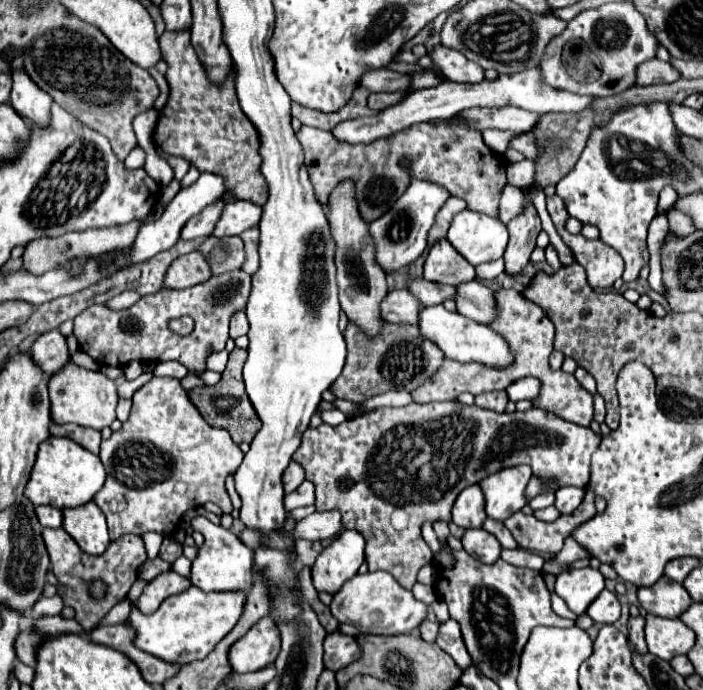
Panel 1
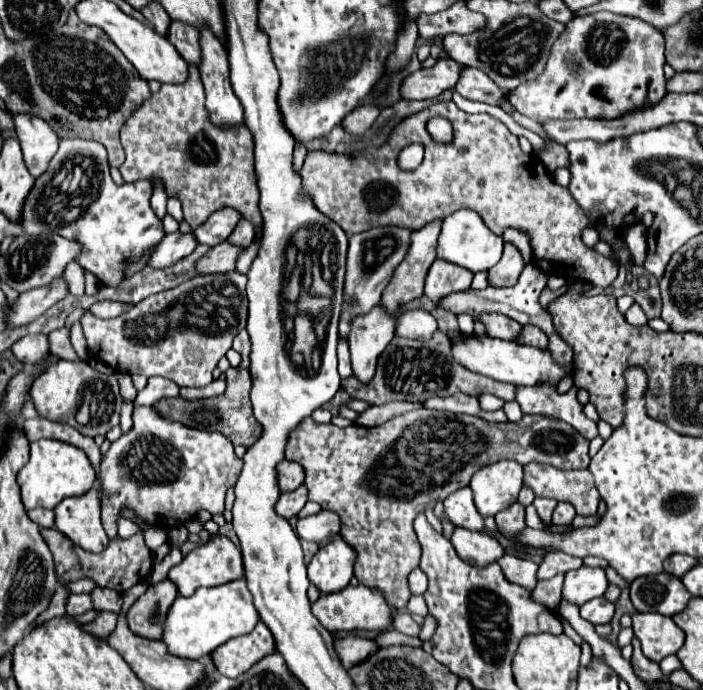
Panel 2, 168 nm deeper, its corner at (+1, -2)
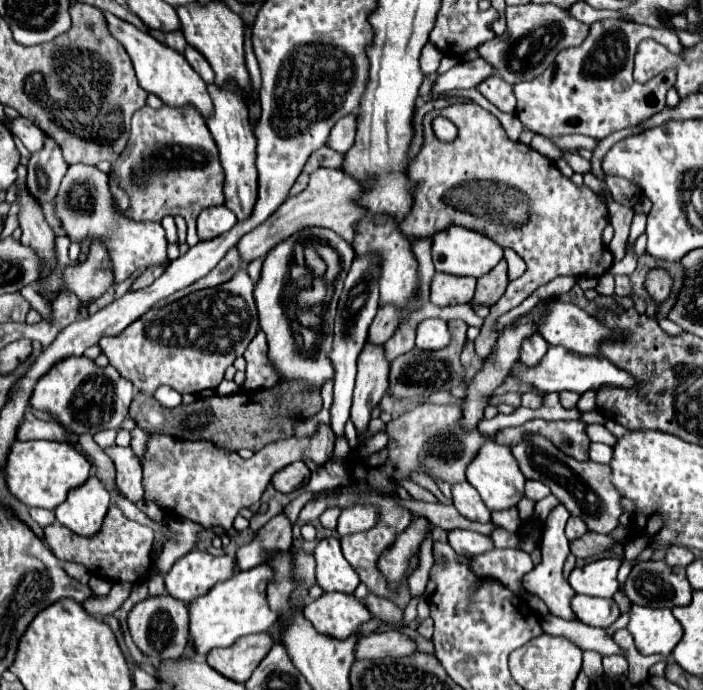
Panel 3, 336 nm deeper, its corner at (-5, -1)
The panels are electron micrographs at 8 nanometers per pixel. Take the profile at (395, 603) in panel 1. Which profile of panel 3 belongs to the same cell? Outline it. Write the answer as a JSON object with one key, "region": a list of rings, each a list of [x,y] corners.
{"region":[[[344,592],[322,594],[318,600],[304,606],[304,616],[318,632],[340,640],[348,638],[362,624],[374,618],[368,608],[364,608],[364,602],[360,598]]]}

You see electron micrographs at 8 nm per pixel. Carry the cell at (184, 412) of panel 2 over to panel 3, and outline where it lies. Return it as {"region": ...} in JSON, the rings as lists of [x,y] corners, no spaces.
{"region":[[[282,382],[276,388],[256,392],[236,392],[230,396],[198,398],[196,402],[176,408],[164,408],[154,396],[136,394],[130,406],[130,418],[146,432],[168,432],[180,440],[210,440],[224,450],[238,452],[250,448],[258,452],[270,442],[280,438],[292,438],[292,426],[296,420],[306,420],[322,410],[320,392],[306,392],[302,384]]]}

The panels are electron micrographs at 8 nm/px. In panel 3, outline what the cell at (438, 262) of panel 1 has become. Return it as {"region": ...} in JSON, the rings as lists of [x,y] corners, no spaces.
{"region":[[[436,272],[432,278],[430,300],[436,306],[464,304],[470,302],[476,290],[476,280],[470,276],[444,276],[444,272]]]}

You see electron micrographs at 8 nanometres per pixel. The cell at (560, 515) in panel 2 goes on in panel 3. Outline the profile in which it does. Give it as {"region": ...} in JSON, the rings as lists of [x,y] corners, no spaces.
{"region":[[[570,516],[570,518],[568,518],[568,524],[566,524],[566,536],[568,536],[570,542],[576,540],[576,538],[580,538],[580,536],[586,534],[586,532],[588,532],[588,528],[586,528],[586,524],[584,524],[578,516]]]}

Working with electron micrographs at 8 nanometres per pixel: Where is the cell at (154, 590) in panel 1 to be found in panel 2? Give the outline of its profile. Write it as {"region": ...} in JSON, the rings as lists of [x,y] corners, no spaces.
{"region":[[[168,579],[150,585],[146,593],[126,613],[128,627],[134,629],[134,635],[160,641],[168,609],[176,597],[176,585],[172,585],[172,581]]]}

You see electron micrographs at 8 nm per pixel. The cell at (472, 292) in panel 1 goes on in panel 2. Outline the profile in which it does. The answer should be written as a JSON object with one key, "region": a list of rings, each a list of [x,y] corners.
{"region":[[[482,313],[482,315],[478,315],[478,319],[486,325],[490,337],[516,341],[522,333],[522,325],[518,325],[514,319],[502,315],[502,313]]]}

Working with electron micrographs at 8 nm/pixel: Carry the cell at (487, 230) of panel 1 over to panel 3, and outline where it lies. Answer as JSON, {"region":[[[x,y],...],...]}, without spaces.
{"region":[[[452,224],[442,232],[438,232],[436,236],[432,236],[432,260],[438,272],[480,278],[486,272],[490,272],[502,258],[504,258],[504,250],[494,240],[488,240],[488,236],[464,226]]]}

